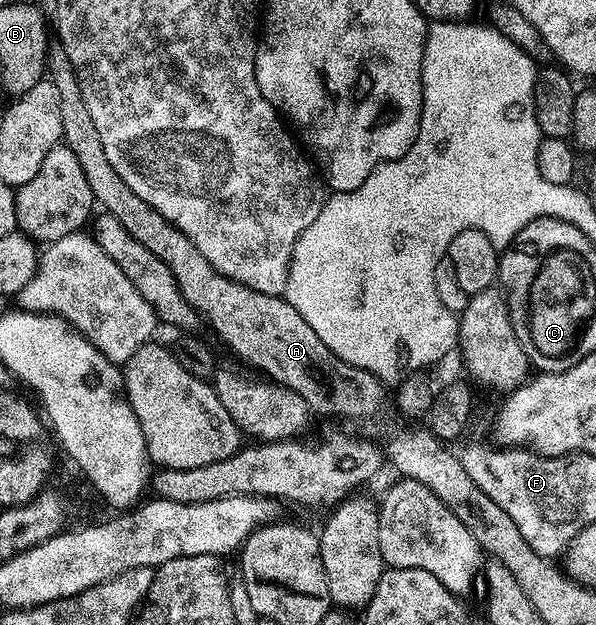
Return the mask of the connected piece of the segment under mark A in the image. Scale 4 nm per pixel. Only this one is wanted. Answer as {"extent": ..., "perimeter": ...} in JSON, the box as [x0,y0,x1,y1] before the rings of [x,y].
{"extent":[48,48,387,422],"perimeter":[[[60,48],[49,51],[48,78],[56,84],[60,95],[62,142],[76,155],[88,180],[88,188],[92,188],[95,203],[105,213],[116,216],[132,240],[144,244],[156,260],[168,264],[168,272],[172,272],[184,300],[203,323],[206,321],[218,333],[219,340],[239,358],[237,361],[247,362],[242,363],[247,367],[255,366],[250,368],[261,372],[269,381],[292,388],[292,392],[304,400],[311,415],[339,418],[342,422],[372,421],[386,406],[387,387],[383,382],[372,376],[372,372],[356,368],[333,354],[328,344],[308,328],[308,320],[304,320],[285,297],[256,292],[220,273],[201,255],[192,239],[124,184],[108,161],[96,124],[88,112],[88,104],[84,104],[84,92],[80,92],[76,72]]]}

